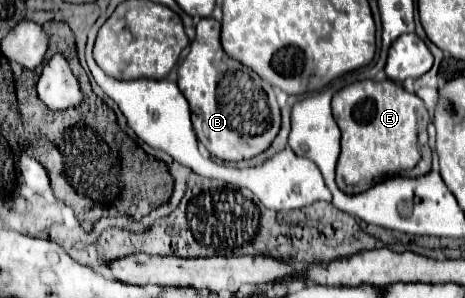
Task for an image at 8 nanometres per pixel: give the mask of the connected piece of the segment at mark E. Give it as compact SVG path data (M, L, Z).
M385 79L385 81L357 81L343 87L333 97L333 117L341 129L341 155L337 163L337 185L341 191L351 193L351 187L369 187L387 177L423 177L431 171L431 149L427 127L431 122L427 109L415 93L403 89L403 85Z

